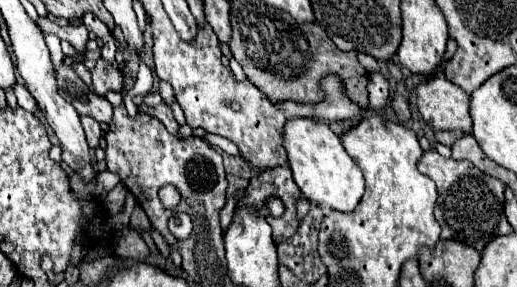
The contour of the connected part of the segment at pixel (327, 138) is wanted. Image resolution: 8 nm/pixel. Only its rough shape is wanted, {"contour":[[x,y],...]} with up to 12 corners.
{"contour":[[286,122],[304,198],[352,212],[364,176],[326,122]]}

